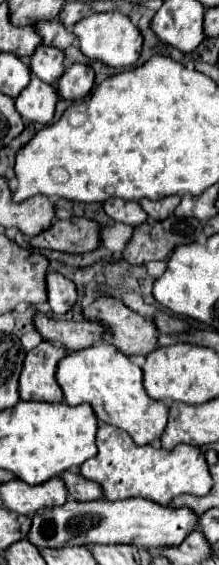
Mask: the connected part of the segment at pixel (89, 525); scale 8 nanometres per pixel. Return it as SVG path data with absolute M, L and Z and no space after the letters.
M68 499L60 507L40 509L32 517L28 541L38 549L64 547L64 545L88 545L88 543L130 543L146 549L164 549L180 545L188 531L200 529L200 515L188 507L168 507L152 503L150 499L124 499L124 501L88 501L76 503Z

